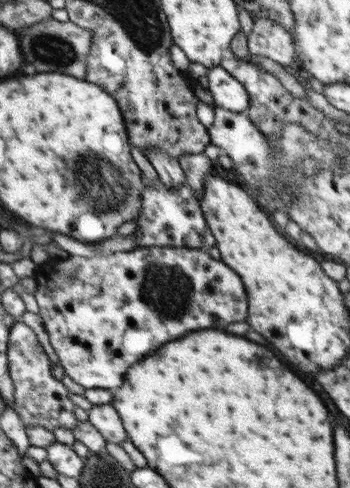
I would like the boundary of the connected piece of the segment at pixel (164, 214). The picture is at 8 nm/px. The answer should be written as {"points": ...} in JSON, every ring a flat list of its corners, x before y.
{"points":[[143,174,143,192,141,195,141,212,135,222,137,247,189,247,202,249,204,234,208,231,206,218,202,213,199,200,193,189,183,181,180,187,166,187,159,179,151,182]]}

